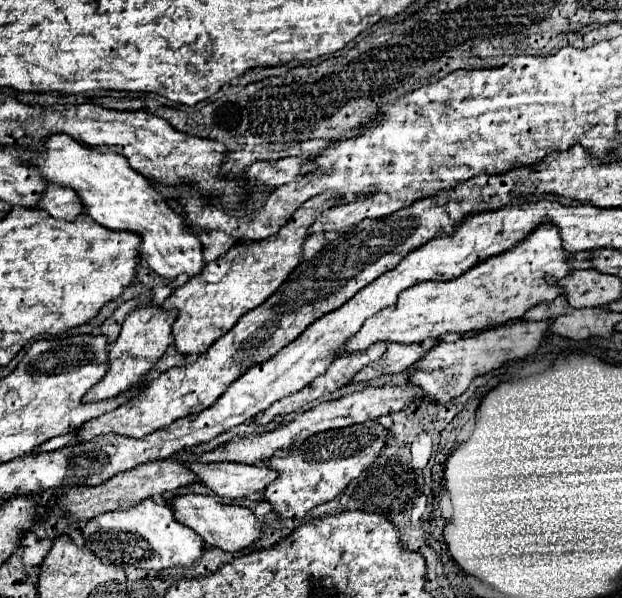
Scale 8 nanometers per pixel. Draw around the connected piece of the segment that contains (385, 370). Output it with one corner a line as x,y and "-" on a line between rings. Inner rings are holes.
388,344
388,350
378,358
374,364
368,364
362,368
354,378
352,384
356,382
368,382
372,378
384,376
384,374
396,374
406,368
410,368
418,358
424,356
424,348
414,344
414,346
400,346
400,344

